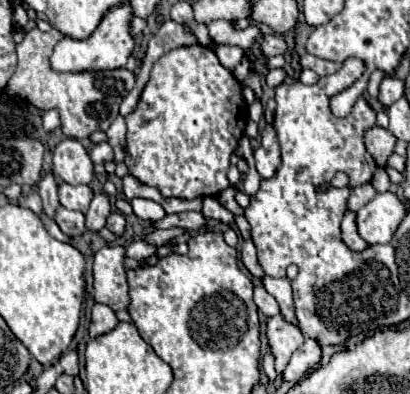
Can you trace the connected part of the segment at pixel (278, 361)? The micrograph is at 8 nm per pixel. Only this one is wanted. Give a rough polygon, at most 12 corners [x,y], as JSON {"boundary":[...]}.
{"boundary":[[281,315],[267,319],[267,343],[281,375],[297,347],[299,327]]}

